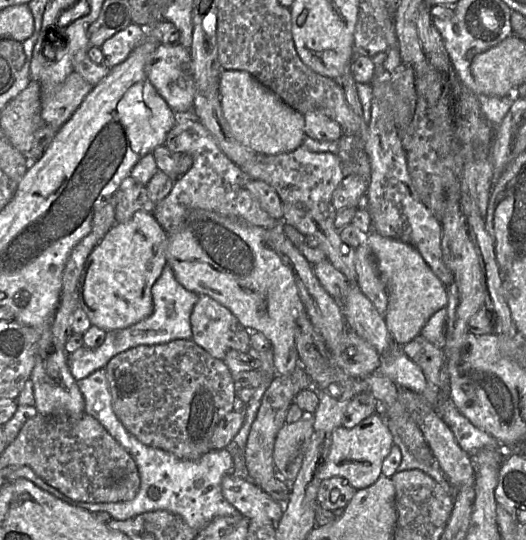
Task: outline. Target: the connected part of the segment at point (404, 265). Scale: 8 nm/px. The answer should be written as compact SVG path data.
M376 232L365 235L377 261L381 279L388 292L388 307L383 315L394 344L402 346L420 335L429 318L448 302L448 287L434 274L419 251L400 240Z

